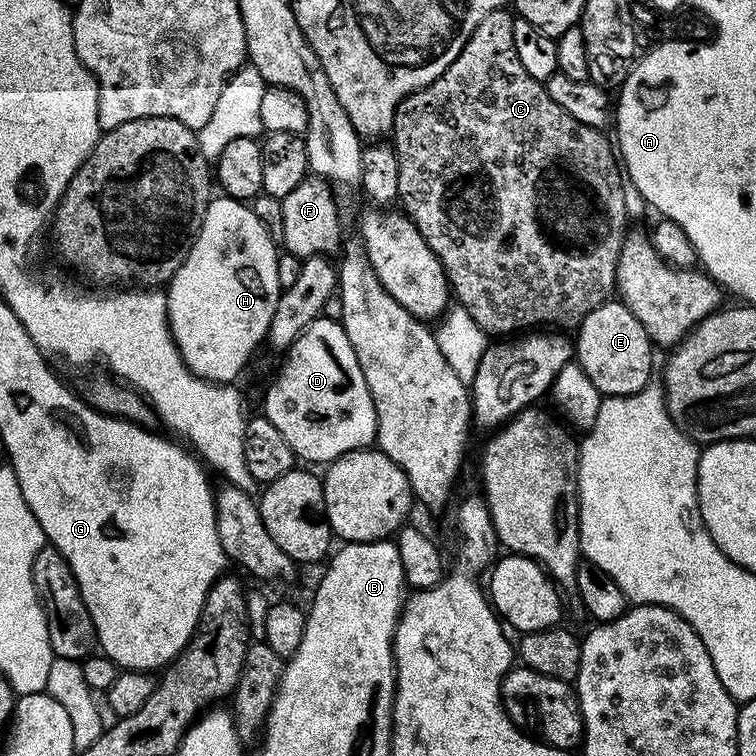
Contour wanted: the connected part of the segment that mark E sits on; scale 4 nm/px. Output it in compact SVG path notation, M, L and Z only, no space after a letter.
M612 298L600 304L581 322L574 332L574 360L601 397L636 395L648 384L654 371L654 345L648 331L630 314L628 307Z

